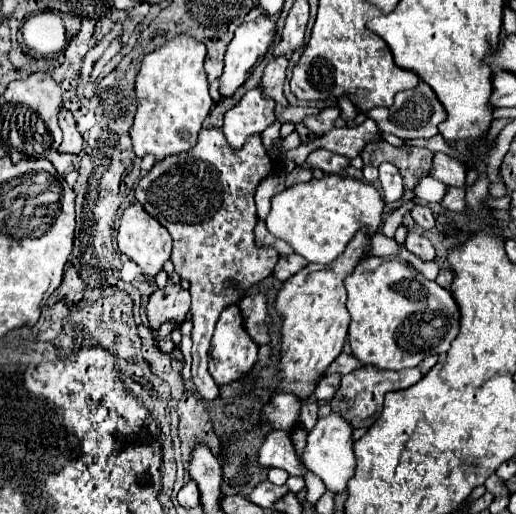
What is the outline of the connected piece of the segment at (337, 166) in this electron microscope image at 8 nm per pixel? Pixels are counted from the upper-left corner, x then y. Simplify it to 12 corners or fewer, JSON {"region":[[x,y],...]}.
{"region":[[327,149],[309,153],[309,167],[325,173],[343,173],[349,159]]}

